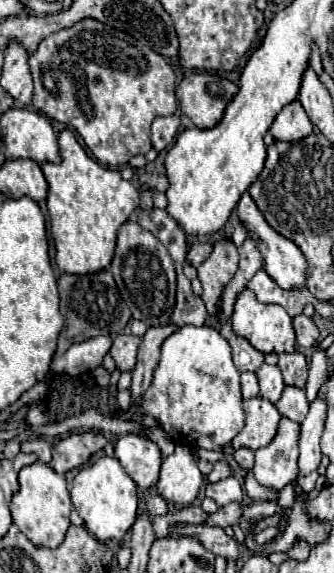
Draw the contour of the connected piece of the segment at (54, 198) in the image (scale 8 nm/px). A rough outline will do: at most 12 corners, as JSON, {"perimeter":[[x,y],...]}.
{"perimeter":[[71,129],[41,163],[63,273],[109,267],[139,191]]}

